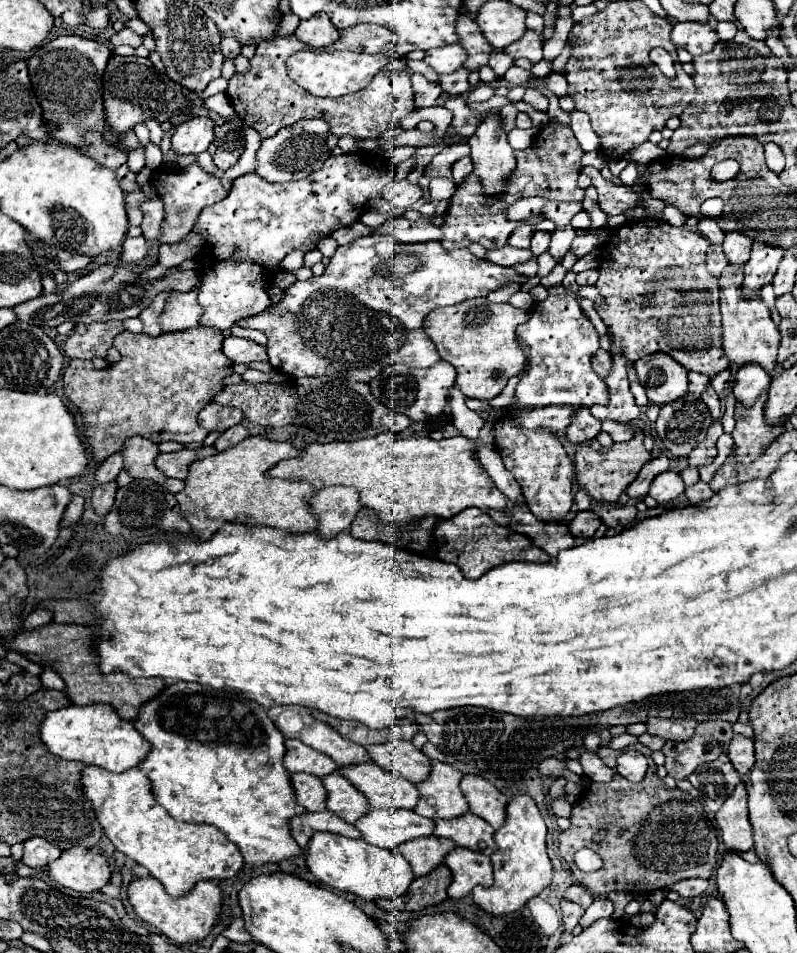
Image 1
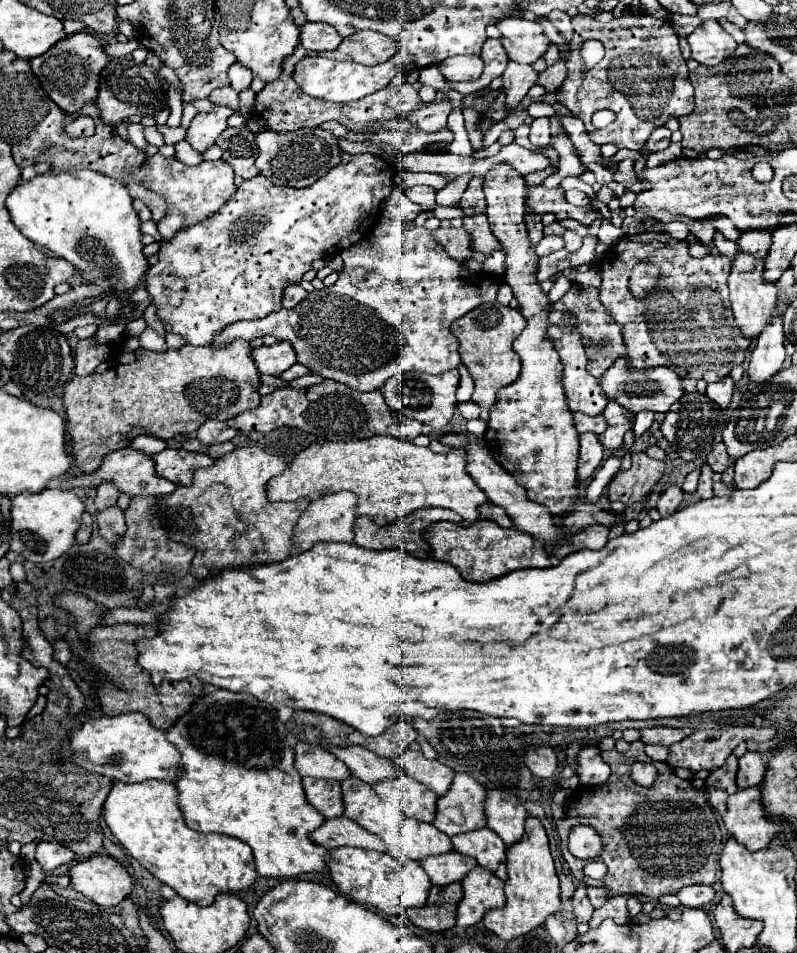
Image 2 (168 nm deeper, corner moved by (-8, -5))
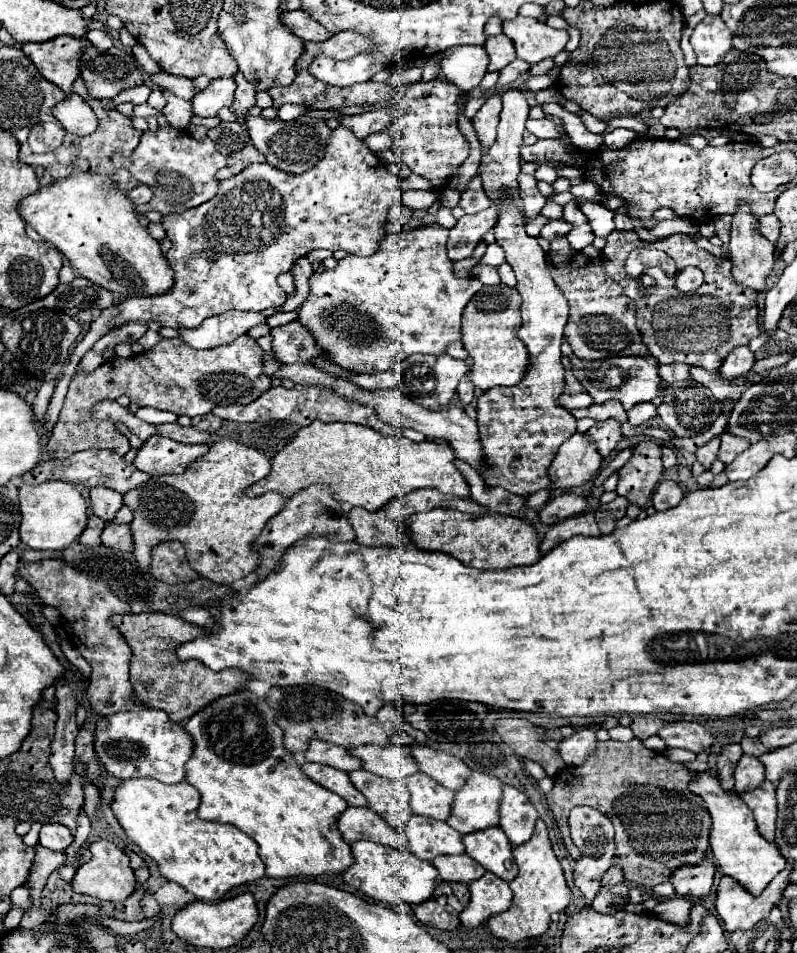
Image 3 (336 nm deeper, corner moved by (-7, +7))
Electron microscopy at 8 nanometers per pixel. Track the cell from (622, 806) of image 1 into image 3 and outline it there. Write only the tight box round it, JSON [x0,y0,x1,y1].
[547,739,711,887]

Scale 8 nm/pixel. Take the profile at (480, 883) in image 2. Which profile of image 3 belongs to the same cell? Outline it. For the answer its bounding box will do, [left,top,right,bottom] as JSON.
[459,873,513,927]

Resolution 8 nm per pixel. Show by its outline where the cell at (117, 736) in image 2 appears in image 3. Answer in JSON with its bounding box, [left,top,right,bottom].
[95,707,193,783]

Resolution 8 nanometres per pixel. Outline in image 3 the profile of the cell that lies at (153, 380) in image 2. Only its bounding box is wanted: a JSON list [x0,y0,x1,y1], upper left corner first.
[47,335,271,459]

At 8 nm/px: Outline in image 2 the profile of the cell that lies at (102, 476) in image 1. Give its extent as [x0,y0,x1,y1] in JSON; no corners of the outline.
[94,483,120,511]

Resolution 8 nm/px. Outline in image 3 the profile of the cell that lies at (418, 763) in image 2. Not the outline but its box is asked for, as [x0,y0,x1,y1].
[409,745,471,791]

